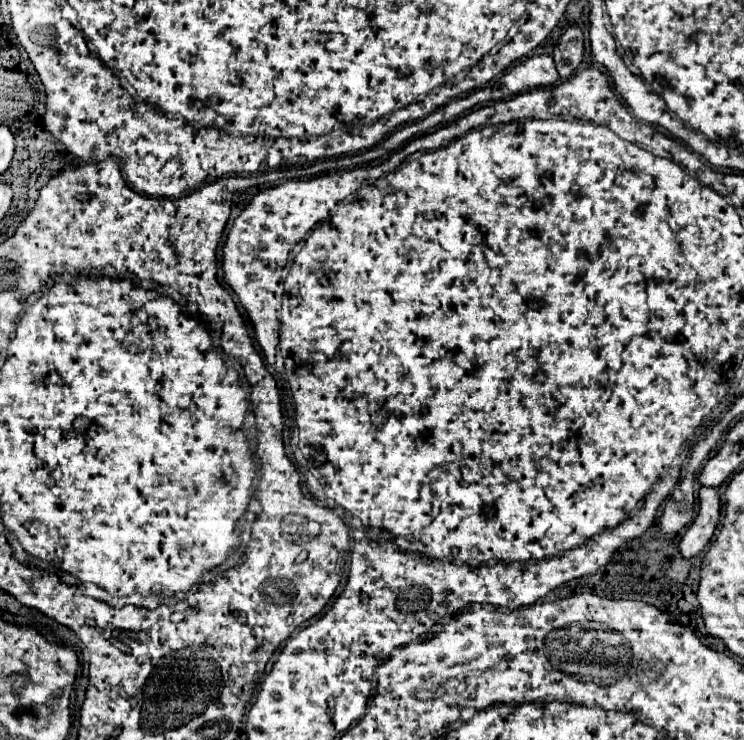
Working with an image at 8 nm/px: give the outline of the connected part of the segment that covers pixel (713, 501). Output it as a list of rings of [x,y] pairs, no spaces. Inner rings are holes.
[[[702,486],[698,498],[700,498],[698,516],[680,540],[680,554],[684,558],[692,558],[692,556],[700,554],[706,548],[706,544],[710,542],[710,538],[714,536],[714,530],[720,522],[722,504],[720,504],[720,496],[718,496],[718,488]]]

